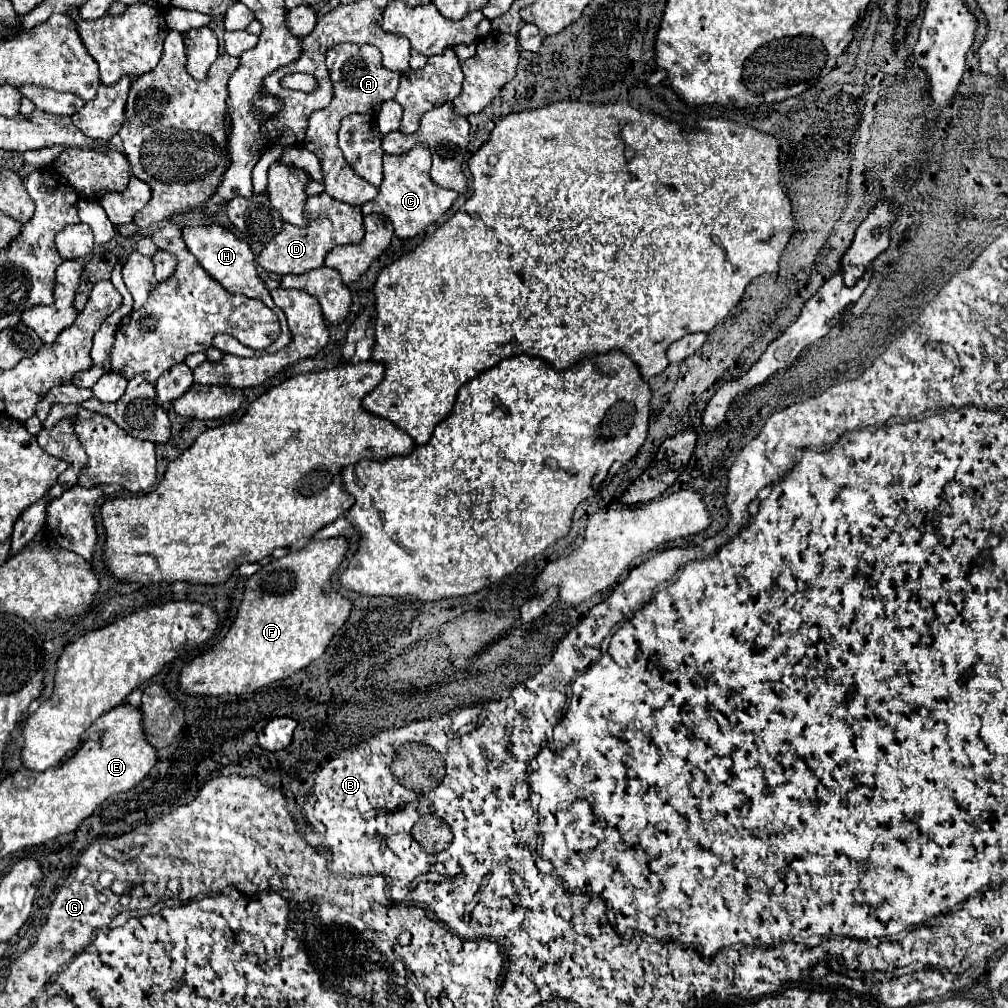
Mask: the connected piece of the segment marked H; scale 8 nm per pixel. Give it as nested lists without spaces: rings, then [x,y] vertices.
[[[206,224],[206,226],[186,226],[184,228],[184,242],[188,246],[188,250],[196,256],[198,264],[204,266],[204,270],[214,278],[218,280],[228,292],[232,294],[244,294],[244,296],[250,296],[250,298],[258,298],[258,300],[266,300],[266,306],[272,308],[278,318],[280,318],[280,336],[274,344],[270,344],[270,348],[266,348],[264,352],[272,354],[280,348],[284,348],[288,342],[290,342],[290,330],[288,330],[288,324],[286,324],[286,316],[280,308],[276,308],[276,304],[272,302],[270,298],[270,292],[264,284],[264,280],[258,276],[258,270],[256,270],[256,264],[254,264],[254,254],[250,250],[250,246],[240,240],[238,236],[234,236],[228,228],[220,226],[220,224]]]

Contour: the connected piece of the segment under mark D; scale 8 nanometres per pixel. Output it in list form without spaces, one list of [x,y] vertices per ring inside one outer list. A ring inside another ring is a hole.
[[[322,192],[316,196],[308,196],[304,202],[304,216],[308,220],[306,228],[296,228],[284,224],[284,228],[264,246],[264,250],[258,256],[258,264],[274,274],[274,276],[284,276],[284,274],[304,274],[308,270],[320,268],[324,262],[324,256],[328,250],[340,244],[354,244],[356,240],[362,240],[364,228],[362,228],[362,212],[360,206],[344,204],[332,198],[330,194]]]

